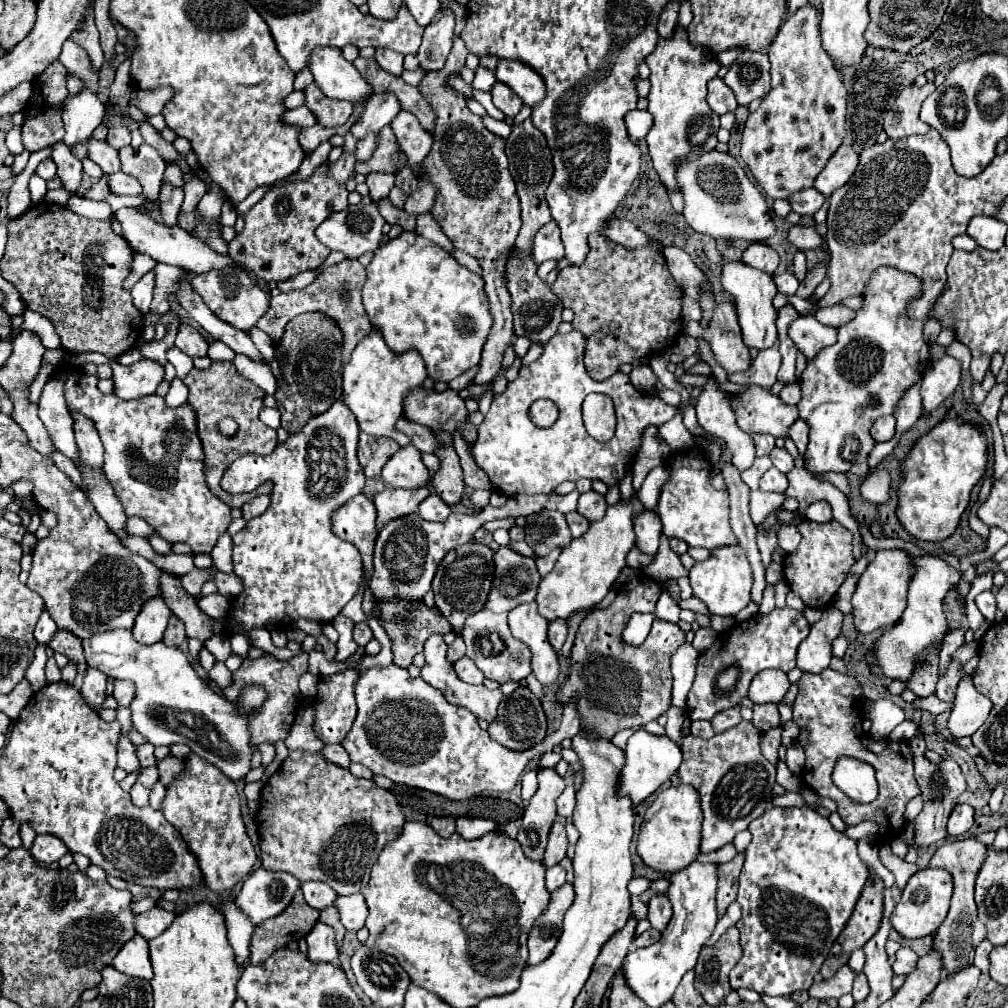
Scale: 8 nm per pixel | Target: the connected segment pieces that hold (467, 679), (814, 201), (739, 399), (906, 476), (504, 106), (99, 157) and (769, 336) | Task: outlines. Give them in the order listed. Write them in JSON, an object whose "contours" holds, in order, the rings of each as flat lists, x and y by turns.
{"contours":[[[462,657,454,663,454,671,458,675,458,679,462,679,464,683,470,683,470,685,482,685,484,681,484,673,476,667,474,661,470,661,468,657]],[[810,187,806,191,798,191,798,193,790,195,788,203,790,203,792,211,796,211,800,215,814,215,822,207,824,199,826,199,824,195,820,195,814,187]],[[750,385,746,391,732,395,732,407,738,427,748,434,788,437,790,425,798,419,798,409,780,401,770,389]],[[946,419,940,421,936,427,932,427,926,435,922,435,914,447,908,451,908,455,902,461,902,481,898,485,898,507,896,507,896,517,902,523,902,527,920,541,944,541,948,539,954,529,960,523,962,513,966,511,970,503,970,491,972,487,984,477,986,473,986,437,982,431,972,425,964,423,960,419]],[[494,83,492,87,492,103,506,115,506,117,514,117,520,109,522,109,522,99,518,99,518,95,514,95,514,91,510,91,510,87,502,85,502,83]],[[88,141,88,159,98,163,106,175,120,171,120,161,118,161,118,151,112,149,106,141]],[[740,261,724,263,722,269,722,287,734,297,734,305,738,311,738,321,742,327,742,337,748,347,754,349,770,349,778,345,778,331,776,331,776,309,772,307,772,299,776,295,776,285,772,275,766,275,754,267,748,267]]]}

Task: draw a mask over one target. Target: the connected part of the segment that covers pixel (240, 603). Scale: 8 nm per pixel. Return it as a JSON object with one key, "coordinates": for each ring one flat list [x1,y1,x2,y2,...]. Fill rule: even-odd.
{"coordinates":[[336,401,328,411,314,415,308,423,294,435,288,435,286,443,270,455,244,455,238,457,224,473,222,488,232,494,248,493,266,481,274,483,272,503,260,517,254,517,246,527,234,535,234,573,242,579,244,591,240,597,232,599,228,621,238,631,250,631,252,627,262,627,266,621,292,623,298,617,306,617,316,622,331,622,342,607,356,595,362,579,362,557,352,543,338,539,330,531,330,513,344,505,354,495,362,493,364,473,356,459,358,449,358,423,350,409]]}

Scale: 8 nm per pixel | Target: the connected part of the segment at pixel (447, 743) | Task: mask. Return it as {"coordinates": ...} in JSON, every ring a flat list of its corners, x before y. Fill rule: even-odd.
{"coordinates":[[388,665,360,671,354,689,358,715,342,741,352,763,366,765,376,775,384,775,394,783,426,789,456,801,472,799,484,791,510,791,536,753,552,751,564,737,574,737,580,731,576,707,568,703,556,733,548,735,534,749,510,751,492,741,468,709,450,705,438,689,422,677,412,679,402,667],[406,701,420,701,420,705,400,705]]}

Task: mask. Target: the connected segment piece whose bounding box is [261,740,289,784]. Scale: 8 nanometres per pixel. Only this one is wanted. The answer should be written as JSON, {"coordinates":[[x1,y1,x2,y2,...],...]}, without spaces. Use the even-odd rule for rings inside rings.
{"coordinates":[[280,740,275,743,276,755,274,760,266,767,261,780,266,784,268,779,276,772,282,761,288,756,288,749,285,745,285,740]]}

